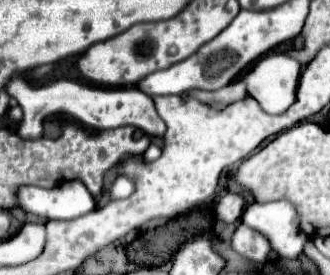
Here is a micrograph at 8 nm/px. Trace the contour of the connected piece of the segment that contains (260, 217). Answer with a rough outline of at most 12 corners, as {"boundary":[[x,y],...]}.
{"boundary":[[288,201],[252,203],[242,223],[262,233],[282,259],[308,239]]}

